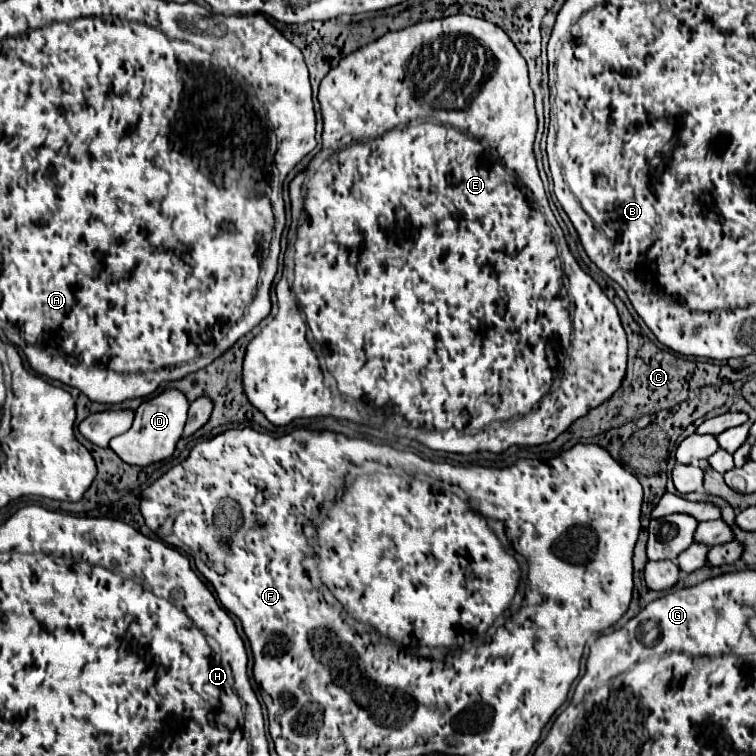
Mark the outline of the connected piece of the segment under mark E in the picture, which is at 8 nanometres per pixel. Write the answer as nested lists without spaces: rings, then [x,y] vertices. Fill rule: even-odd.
[[[451,15],[445,19],[421,21],[407,29],[387,33],[375,43],[351,53],[341,59],[335,69],[327,73],[319,87],[319,105],[323,115],[323,147],[335,149],[335,153],[317,169],[315,177],[307,185],[305,195],[305,211],[307,219],[299,227],[297,221],[303,211],[304,198],[301,194],[302,183],[297,175],[289,185],[291,201],[291,229],[289,241],[295,241],[295,283],[293,291],[288,283],[281,281],[276,285],[278,299],[277,315],[269,321],[259,335],[247,345],[245,363],[243,363],[243,387],[251,405],[265,413],[267,420],[273,425],[288,425],[297,417],[321,417],[333,415],[339,419],[355,419],[371,425],[385,427],[387,431],[417,439],[419,443],[451,453],[473,453],[473,451],[493,451],[501,453],[509,445],[541,445],[553,441],[561,435],[575,419],[587,415],[587,411],[601,405],[609,399],[627,367],[627,339],[619,321],[619,313],[601,287],[579,267],[575,261],[564,233],[553,217],[547,197],[543,191],[543,183],[535,165],[533,141],[537,133],[537,117],[535,117],[534,93],[529,87],[527,65],[519,55],[513,41],[491,21],[469,17],[469,15]],[[307,325],[311,327],[315,343],[323,345],[321,349],[321,365],[337,381],[337,389],[343,397],[355,399],[357,409],[345,405],[345,401],[333,393],[333,389],[325,383],[317,353],[307,339]],[[551,391],[553,397],[547,397],[543,407],[535,407],[541,397]]]

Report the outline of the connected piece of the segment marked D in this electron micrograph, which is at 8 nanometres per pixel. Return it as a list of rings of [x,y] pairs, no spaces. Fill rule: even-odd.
[[[165,387],[159,395],[147,399],[139,405],[139,409],[135,413],[133,427],[127,433],[113,437],[109,447],[129,465],[151,465],[155,461],[167,459],[173,455],[175,445],[183,435],[187,411],[189,411],[187,397],[173,387]]]

